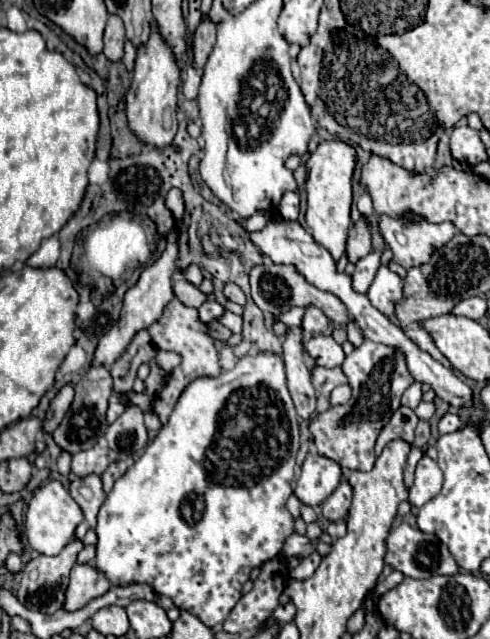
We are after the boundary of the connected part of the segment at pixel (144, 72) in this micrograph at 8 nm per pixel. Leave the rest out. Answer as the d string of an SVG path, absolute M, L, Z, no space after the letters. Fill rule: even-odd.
M157 23L151 27L151 35L145 41L145 47L137 49L135 69L131 89L127 91L127 119L131 131L143 141L153 143L157 147L165 147L173 141L177 133L177 93L181 85L181 67L177 59L173 59L173 51L161 43L161 35L157 35Z

